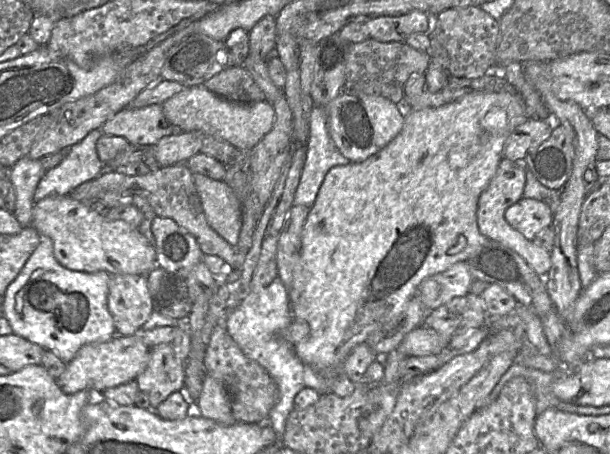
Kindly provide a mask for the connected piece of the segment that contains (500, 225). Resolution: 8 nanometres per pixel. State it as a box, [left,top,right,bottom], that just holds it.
[477,158,551,276]

